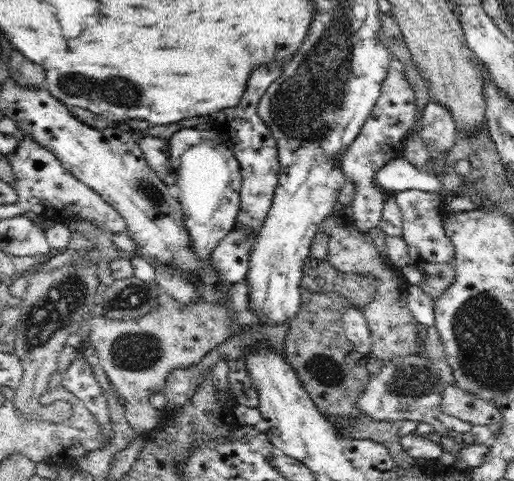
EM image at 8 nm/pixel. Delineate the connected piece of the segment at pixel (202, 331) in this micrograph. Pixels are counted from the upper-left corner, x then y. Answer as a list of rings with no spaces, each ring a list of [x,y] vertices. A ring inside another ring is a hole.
[[[244,279],[238,284],[232,284],[230,291],[227,292],[223,300],[219,302],[202,300],[190,303],[188,307],[180,305],[168,293],[161,291],[158,293],[158,309],[146,313],[144,317],[138,317],[137,320],[110,320],[107,317],[93,317],[90,321],[90,340],[92,340],[92,346],[96,348],[100,365],[106,372],[110,383],[114,384],[114,388],[124,398],[123,405],[126,421],[128,421],[128,424],[134,428],[134,431],[138,435],[159,427],[157,420],[160,418],[161,410],[152,407],[149,397],[153,393],[163,391],[166,378],[170,372],[176,368],[197,365],[211,349],[224,343],[224,341],[232,336],[236,327],[240,327],[240,325],[253,326],[263,323],[255,313],[249,310],[247,291],[248,284],[246,284],[246,279]]]

